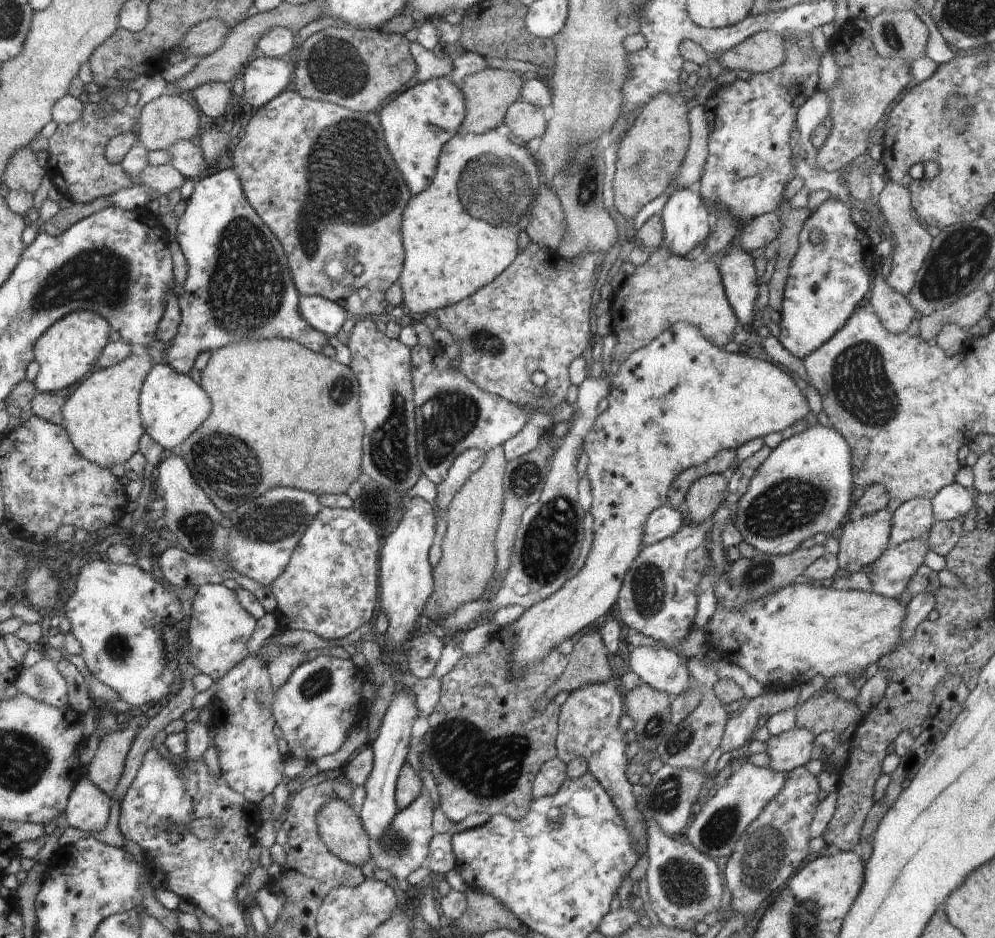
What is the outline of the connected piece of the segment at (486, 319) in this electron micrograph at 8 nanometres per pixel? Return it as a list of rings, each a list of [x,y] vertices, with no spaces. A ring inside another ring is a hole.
[[[530,243],[526,250],[519,250],[518,256],[515,261],[502,273],[499,274],[490,284],[483,286],[480,290],[477,290],[473,295],[468,298],[457,302],[449,307],[444,307],[436,310],[436,318],[438,318],[442,329],[451,332],[455,336],[455,344],[460,345],[460,369],[466,378],[469,378],[478,388],[481,388],[487,393],[492,393],[506,399],[508,402],[517,404],[517,406],[534,405],[541,395],[546,394],[549,397],[549,402],[552,405],[558,405],[561,402],[566,401],[566,394],[568,394],[568,388],[570,388],[571,380],[569,377],[570,363],[578,357],[582,357],[586,347],[593,342],[594,326],[590,324],[590,302],[592,300],[592,292],[594,292],[594,285],[597,282],[597,273],[604,262],[605,256],[602,253],[588,253],[585,257],[578,256],[574,260],[570,261],[562,257],[558,252],[552,252],[543,248],[540,248],[537,244]],[[536,370],[544,372],[548,376],[547,382],[543,387],[539,387],[532,383],[530,377]]]

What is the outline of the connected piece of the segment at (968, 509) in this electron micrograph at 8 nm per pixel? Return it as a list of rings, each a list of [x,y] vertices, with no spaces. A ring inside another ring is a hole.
[[[960,483],[941,488],[931,500],[933,517],[936,521],[964,519],[974,514],[973,491]]]

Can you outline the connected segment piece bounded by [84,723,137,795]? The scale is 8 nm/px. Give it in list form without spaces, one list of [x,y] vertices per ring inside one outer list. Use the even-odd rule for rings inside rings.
[[[132,723],[124,730],[105,733],[99,740],[95,755],[85,767],[84,775],[102,792],[112,795],[116,790],[136,729],[136,723]]]

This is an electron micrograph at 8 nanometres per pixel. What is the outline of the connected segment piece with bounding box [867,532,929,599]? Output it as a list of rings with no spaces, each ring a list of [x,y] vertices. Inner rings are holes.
[[[929,532],[921,539],[912,539],[886,549],[885,554],[870,565],[867,573],[873,592],[886,598],[900,598],[924,562],[928,550]]]

